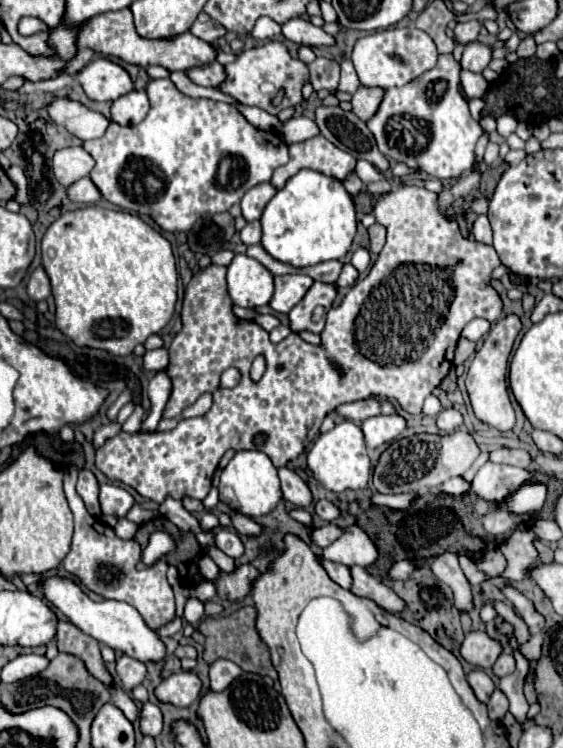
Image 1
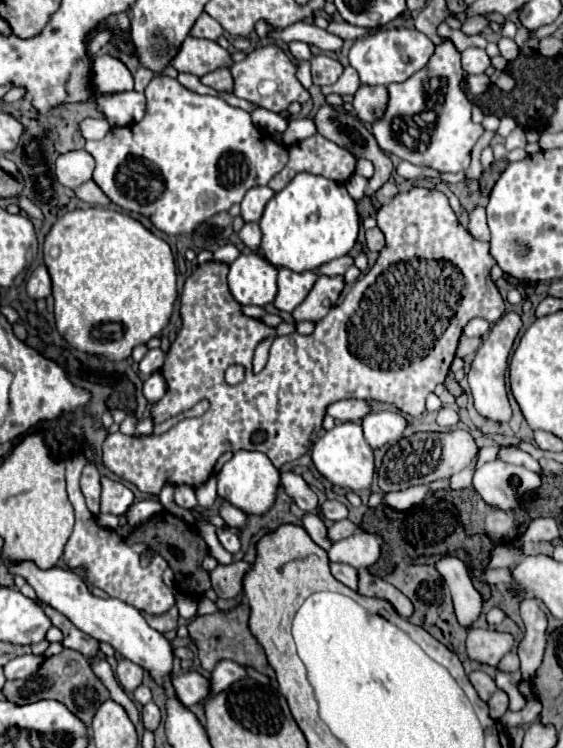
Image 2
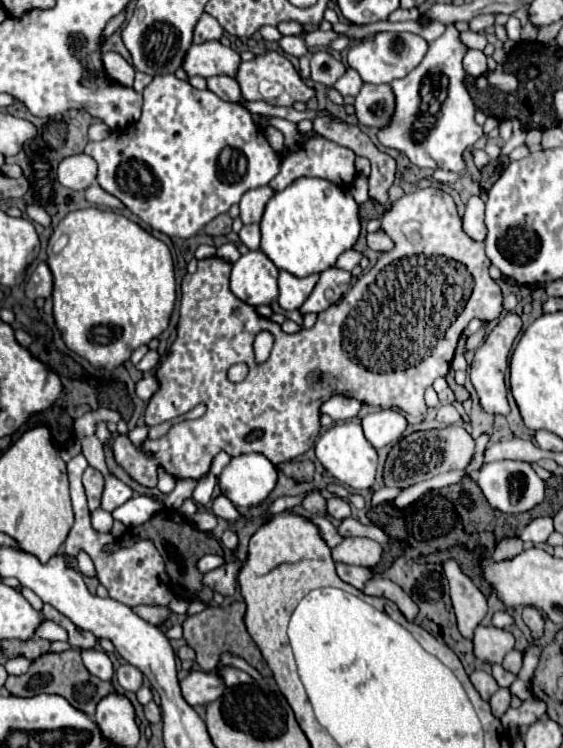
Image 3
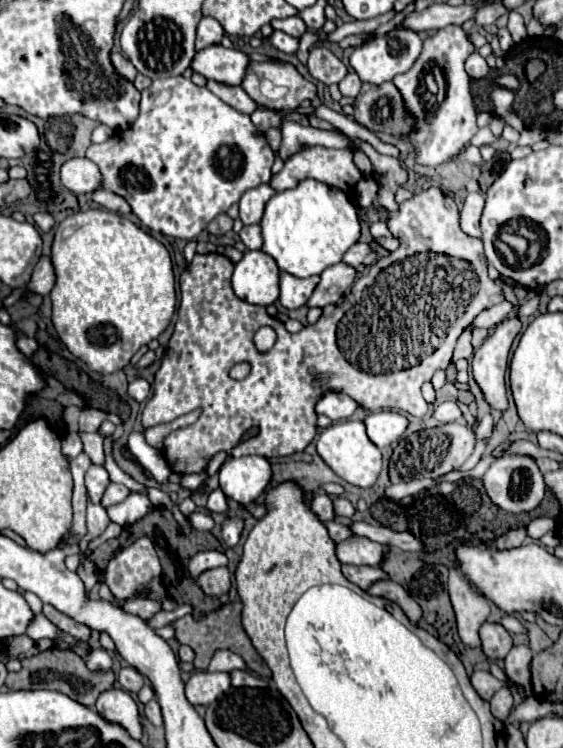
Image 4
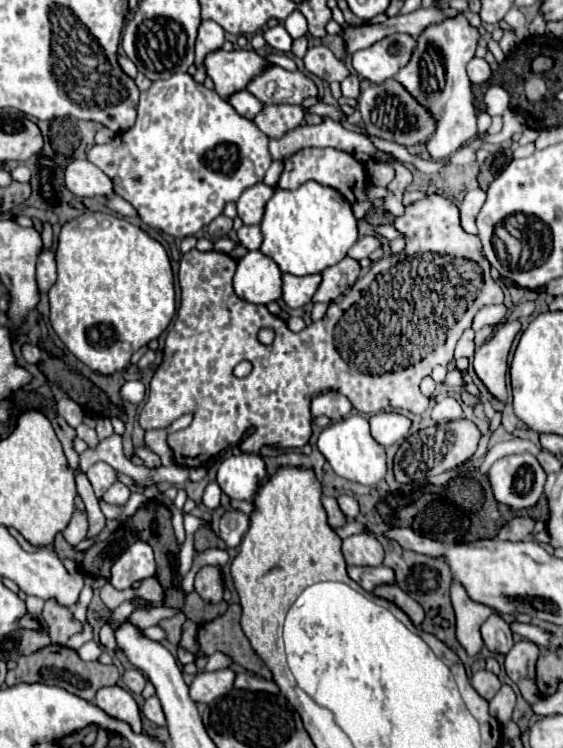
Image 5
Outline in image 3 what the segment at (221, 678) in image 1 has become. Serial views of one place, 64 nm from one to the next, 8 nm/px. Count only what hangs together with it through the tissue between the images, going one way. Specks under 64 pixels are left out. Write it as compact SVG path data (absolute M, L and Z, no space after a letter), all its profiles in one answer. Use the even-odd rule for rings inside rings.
M224 668L224 670L220 670L220 676L224 676L226 686L238 686L238 684L250 684L250 682L254 682L252 676L248 676L242 670L236 670L236 668Z

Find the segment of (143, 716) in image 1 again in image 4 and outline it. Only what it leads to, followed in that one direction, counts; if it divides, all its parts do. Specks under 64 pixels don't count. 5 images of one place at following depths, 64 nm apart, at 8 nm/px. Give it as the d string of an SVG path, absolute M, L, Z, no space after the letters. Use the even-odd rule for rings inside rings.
M152 698L146 706L144 706L144 714L146 714L146 718L154 724L154 726L162 726L162 712L160 712L160 706L158 706L158 702L156 702L156 698Z

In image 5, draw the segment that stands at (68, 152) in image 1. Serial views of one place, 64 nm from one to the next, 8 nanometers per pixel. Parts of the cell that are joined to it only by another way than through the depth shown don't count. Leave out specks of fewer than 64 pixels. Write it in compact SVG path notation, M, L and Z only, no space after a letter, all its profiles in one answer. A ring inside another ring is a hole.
M74 160L68 164L66 188L78 198L108 198L114 194L112 180L88 160Z

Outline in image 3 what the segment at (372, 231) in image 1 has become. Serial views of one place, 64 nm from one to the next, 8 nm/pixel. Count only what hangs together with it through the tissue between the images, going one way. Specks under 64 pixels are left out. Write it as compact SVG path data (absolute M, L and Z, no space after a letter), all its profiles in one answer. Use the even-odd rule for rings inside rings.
M382 231L368 234L368 246L374 251L386 252L394 247L393 241Z

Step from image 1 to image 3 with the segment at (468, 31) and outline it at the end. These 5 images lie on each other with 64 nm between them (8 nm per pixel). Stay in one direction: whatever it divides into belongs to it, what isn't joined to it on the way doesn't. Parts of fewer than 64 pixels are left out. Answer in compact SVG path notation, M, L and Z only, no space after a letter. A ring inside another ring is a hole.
M480 14L474 20L470 20L470 30L474 30L474 32L480 32L488 26L494 26L494 14Z

